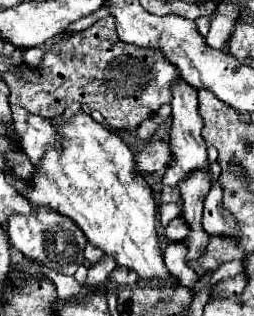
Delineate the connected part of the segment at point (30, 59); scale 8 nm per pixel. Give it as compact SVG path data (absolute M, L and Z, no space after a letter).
M42 46L29 48L25 51L24 62L29 66L29 68L31 68L31 70L34 70L38 63L41 61L44 53L45 50Z

